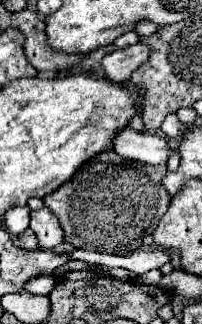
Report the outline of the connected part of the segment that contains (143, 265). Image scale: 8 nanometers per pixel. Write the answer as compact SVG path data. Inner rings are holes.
M77 249L77 251L71 251L71 257L81 259L85 263L93 263L93 265L107 265L109 269L123 267L137 275L143 275L151 269L159 269L171 261L169 253L165 251L135 251L131 255L105 255L105 253Z

